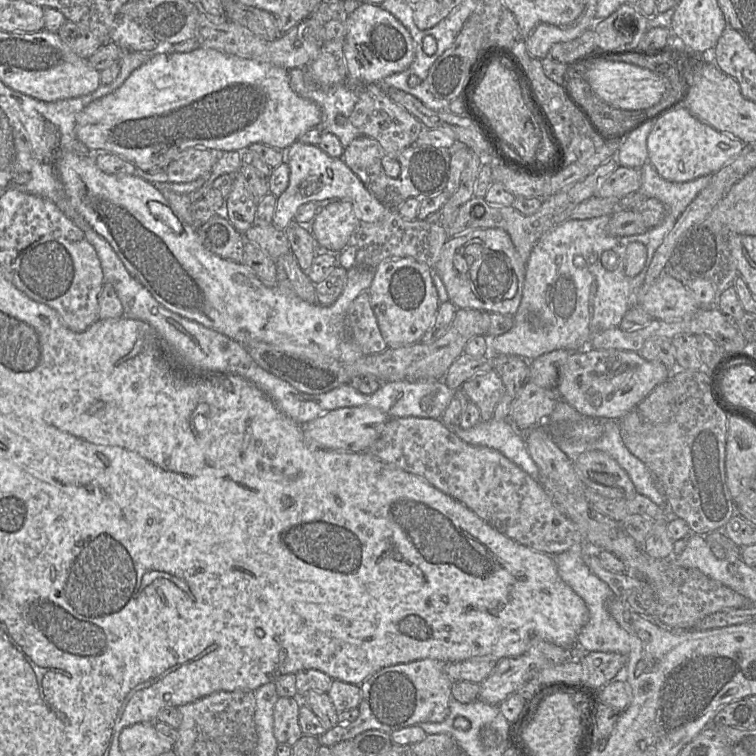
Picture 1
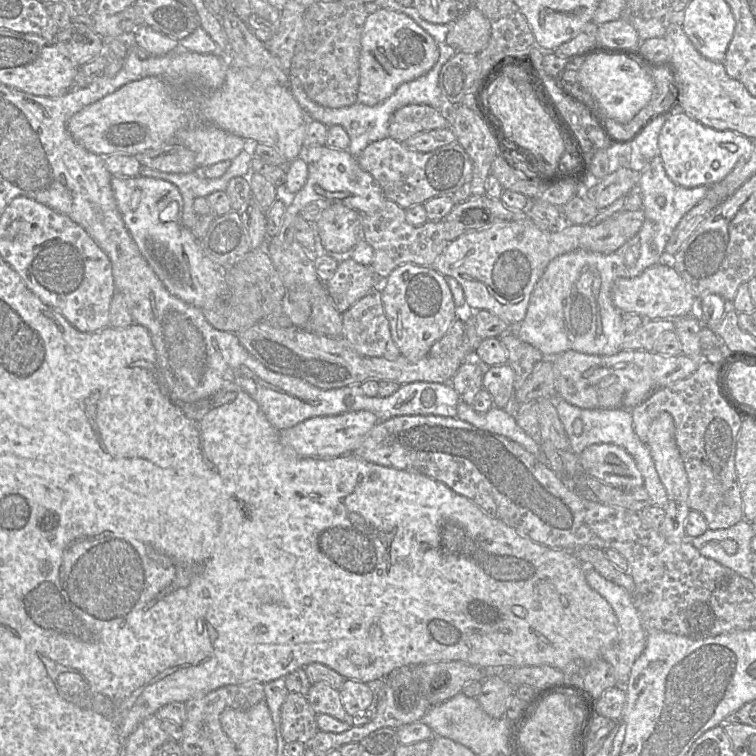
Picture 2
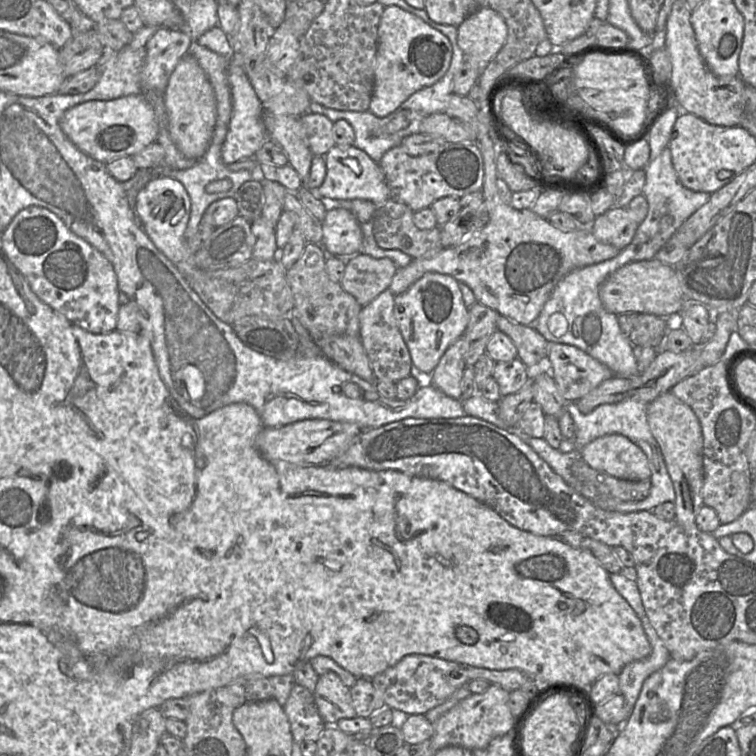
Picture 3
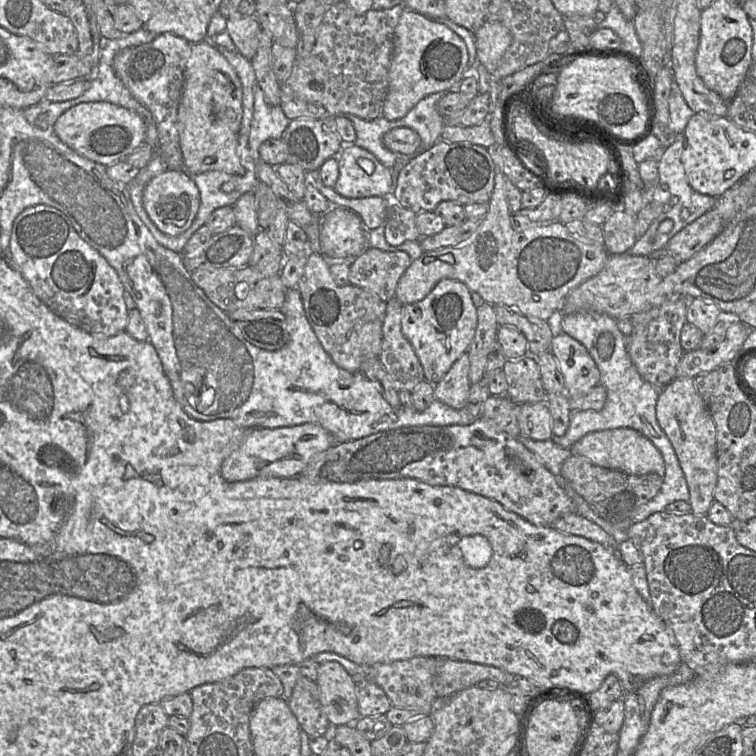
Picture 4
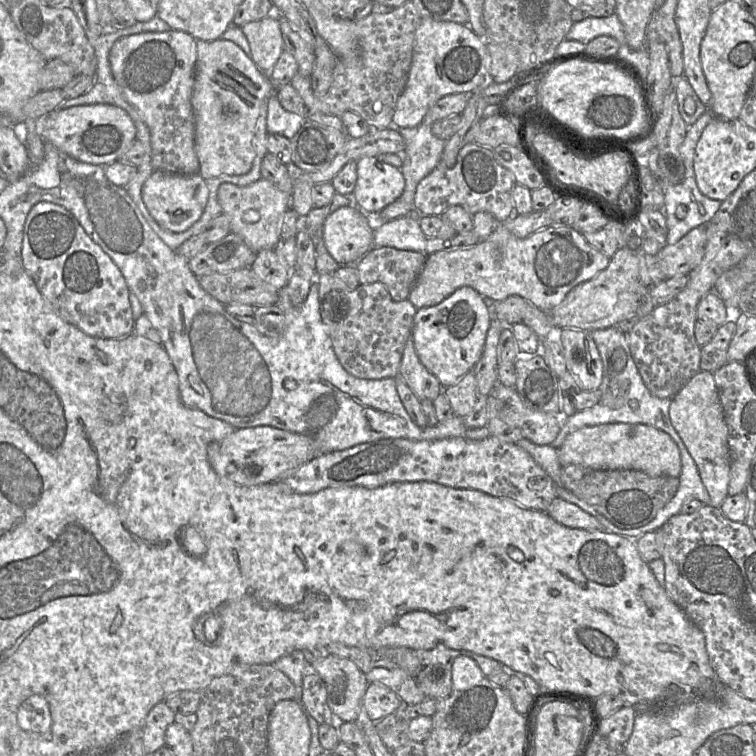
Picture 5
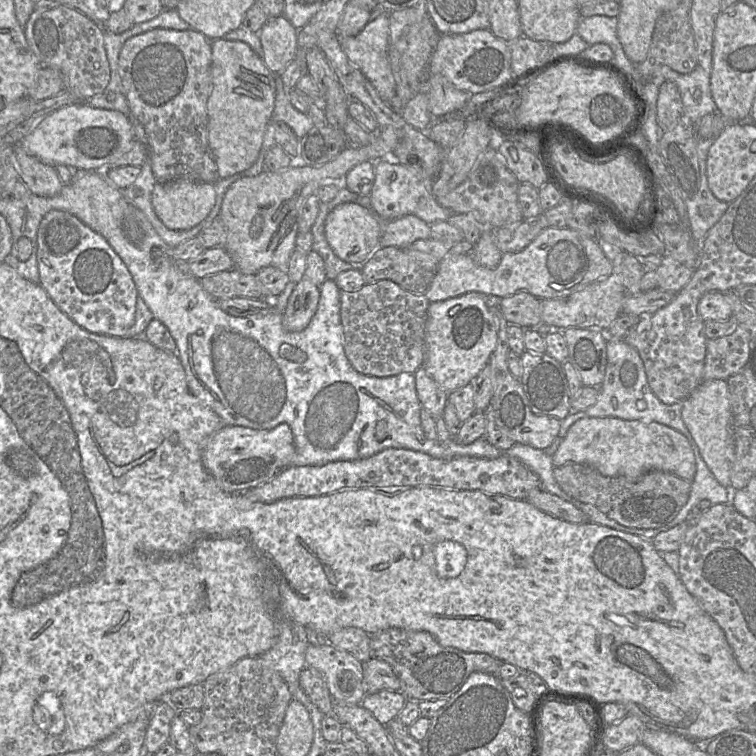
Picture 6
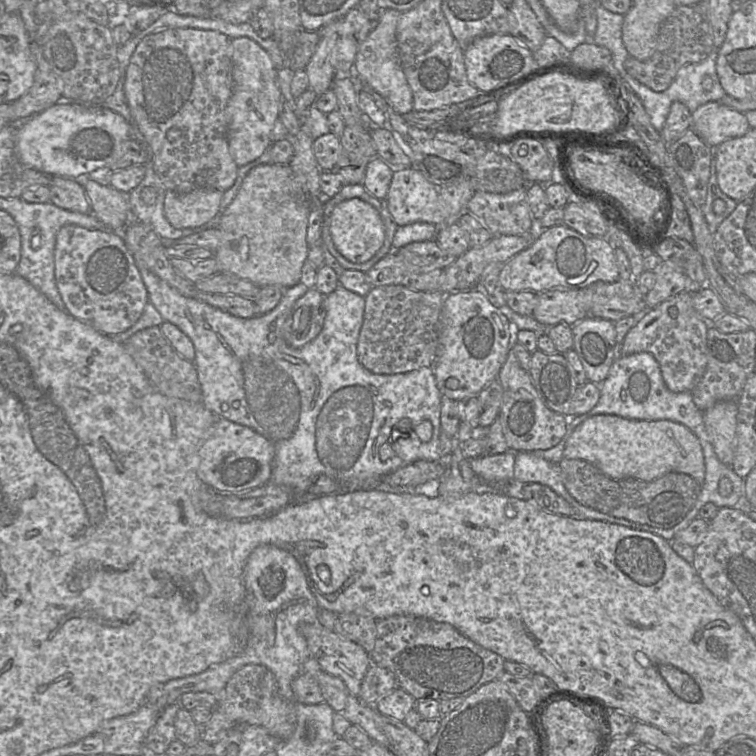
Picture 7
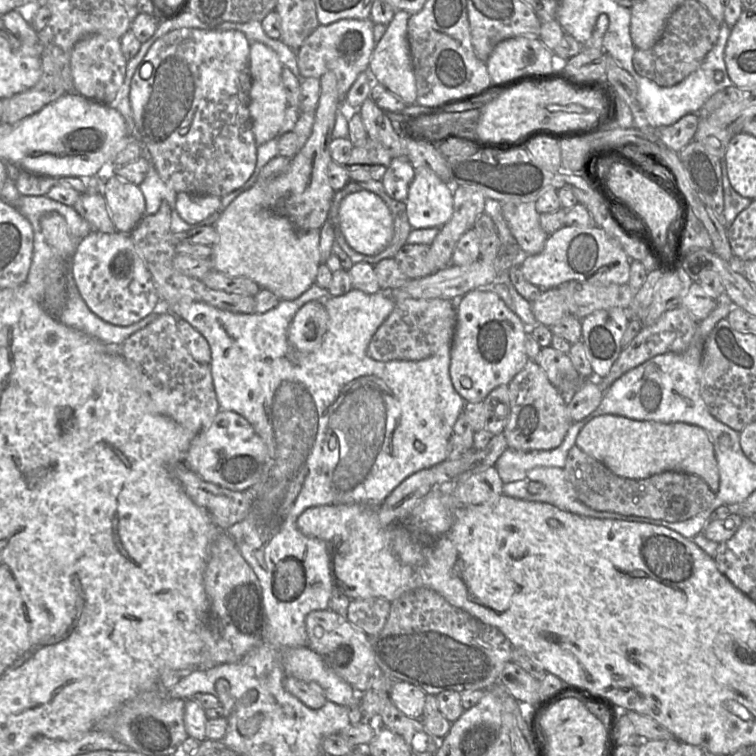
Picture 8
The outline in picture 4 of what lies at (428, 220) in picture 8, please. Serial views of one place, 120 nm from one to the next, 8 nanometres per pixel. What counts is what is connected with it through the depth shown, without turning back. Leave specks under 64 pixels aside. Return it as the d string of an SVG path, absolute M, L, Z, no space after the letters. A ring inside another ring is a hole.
M356 144L344 145L337 156L339 176L333 189L346 198L366 198L372 196L391 198L392 171L391 168L384 166L369 151L357 146ZM359 158L365 158L373 164L371 173L367 173L357 164Z

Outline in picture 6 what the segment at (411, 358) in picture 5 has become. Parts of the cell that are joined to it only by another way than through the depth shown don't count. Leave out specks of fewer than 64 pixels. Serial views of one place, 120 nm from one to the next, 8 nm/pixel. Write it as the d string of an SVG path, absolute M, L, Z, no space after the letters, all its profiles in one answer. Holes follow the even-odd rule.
M423 367L414 373L414 377L417 396L422 408L432 417L442 417L448 403L448 393L426 374Z

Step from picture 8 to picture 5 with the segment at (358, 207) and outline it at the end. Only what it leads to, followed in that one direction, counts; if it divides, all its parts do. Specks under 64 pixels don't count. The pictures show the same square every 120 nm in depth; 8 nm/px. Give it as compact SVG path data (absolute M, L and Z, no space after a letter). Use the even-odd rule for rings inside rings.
M342 206L326 218L324 243L339 266L355 265L373 248L379 216L367 213L356 207Z

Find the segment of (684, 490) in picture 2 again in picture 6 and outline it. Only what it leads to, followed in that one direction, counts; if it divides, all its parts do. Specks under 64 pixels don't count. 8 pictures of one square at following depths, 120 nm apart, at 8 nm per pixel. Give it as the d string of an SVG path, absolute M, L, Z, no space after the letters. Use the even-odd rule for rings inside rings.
M726 380L703 381L682 402L681 417L708 469L721 486L729 487L731 485L731 471L735 461L735 443Z

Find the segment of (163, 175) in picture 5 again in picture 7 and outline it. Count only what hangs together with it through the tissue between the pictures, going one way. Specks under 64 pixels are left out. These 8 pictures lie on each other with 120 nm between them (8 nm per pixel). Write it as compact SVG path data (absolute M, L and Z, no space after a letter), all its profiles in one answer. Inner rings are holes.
M215 189L168 190L164 199L165 217L176 229L202 226L219 215L223 193Z

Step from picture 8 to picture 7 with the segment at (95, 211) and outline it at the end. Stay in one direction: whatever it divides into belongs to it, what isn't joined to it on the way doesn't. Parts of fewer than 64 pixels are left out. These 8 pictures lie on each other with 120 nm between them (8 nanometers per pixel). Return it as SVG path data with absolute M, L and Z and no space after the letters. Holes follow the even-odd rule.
M53 176L48 186L51 203L69 211L92 213L85 189L73 178Z

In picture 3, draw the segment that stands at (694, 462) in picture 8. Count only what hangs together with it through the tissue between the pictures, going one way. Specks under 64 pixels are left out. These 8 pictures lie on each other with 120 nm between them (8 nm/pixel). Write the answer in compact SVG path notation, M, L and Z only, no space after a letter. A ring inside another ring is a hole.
M611 434L599 437L585 445L580 453L591 468L612 477L629 481L650 479L645 453L625 436Z

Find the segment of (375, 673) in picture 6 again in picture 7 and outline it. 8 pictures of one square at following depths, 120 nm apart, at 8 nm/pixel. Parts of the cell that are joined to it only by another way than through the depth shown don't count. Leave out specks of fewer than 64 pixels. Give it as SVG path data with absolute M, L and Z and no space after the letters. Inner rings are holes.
M372 663L362 681L359 699L368 706L374 706L397 687L398 683L392 672Z

